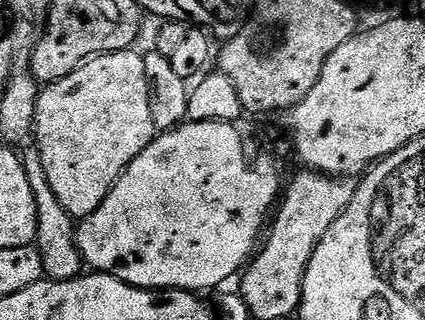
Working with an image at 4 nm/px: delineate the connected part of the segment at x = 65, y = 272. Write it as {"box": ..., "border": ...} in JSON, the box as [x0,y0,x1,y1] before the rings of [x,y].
{"box":[21,145,85,282],"border":[[[28,145],[22,151],[21,157],[25,172],[29,176],[29,188],[33,188],[33,196],[37,204],[37,236],[34,245],[43,261],[44,275],[56,282],[78,278],[84,273],[85,263],[75,239],[76,219],[72,218],[69,212],[65,212],[65,208],[61,208],[61,200],[57,200],[53,188],[49,188],[49,176],[45,176],[45,164],[41,160],[38,145]]]}

